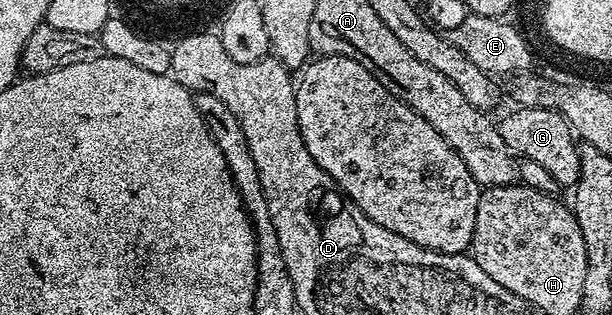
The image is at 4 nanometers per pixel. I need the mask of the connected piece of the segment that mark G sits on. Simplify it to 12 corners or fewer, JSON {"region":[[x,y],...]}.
{"region":[[513,108],[499,125],[514,155],[576,187],[581,151],[558,111]]}

